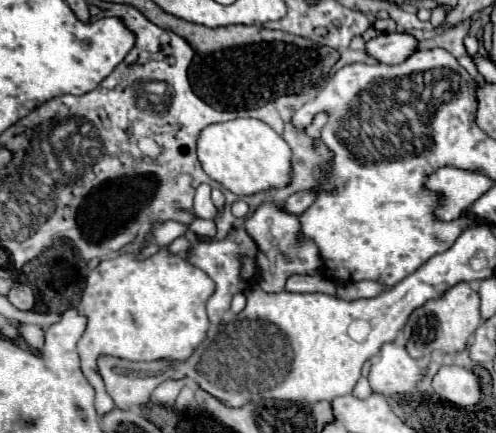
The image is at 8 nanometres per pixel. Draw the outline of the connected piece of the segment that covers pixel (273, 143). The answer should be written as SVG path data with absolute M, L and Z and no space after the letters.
M255 118L209 124L199 134L197 156L205 174L237 196L249 196L271 186L281 188L289 182L291 148L271 126Z

